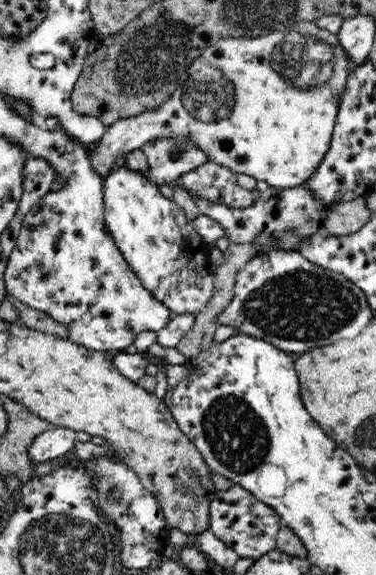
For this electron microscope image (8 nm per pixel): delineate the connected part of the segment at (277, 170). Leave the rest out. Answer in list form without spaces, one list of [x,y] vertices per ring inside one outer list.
[[[299,20],[258,37],[221,39],[191,62],[171,98],[159,108],[107,126],[98,145],[89,148],[92,169],[105,177],[123,154],[141,149],[150,140],[173,135],[191,139],[207,153],[207,160],[236,174],[265,180],[276,189],[295,189],[317,172],[325,154],[329,153],[340,98],[355,67],[337,34],[317,27],[315,21]]]

